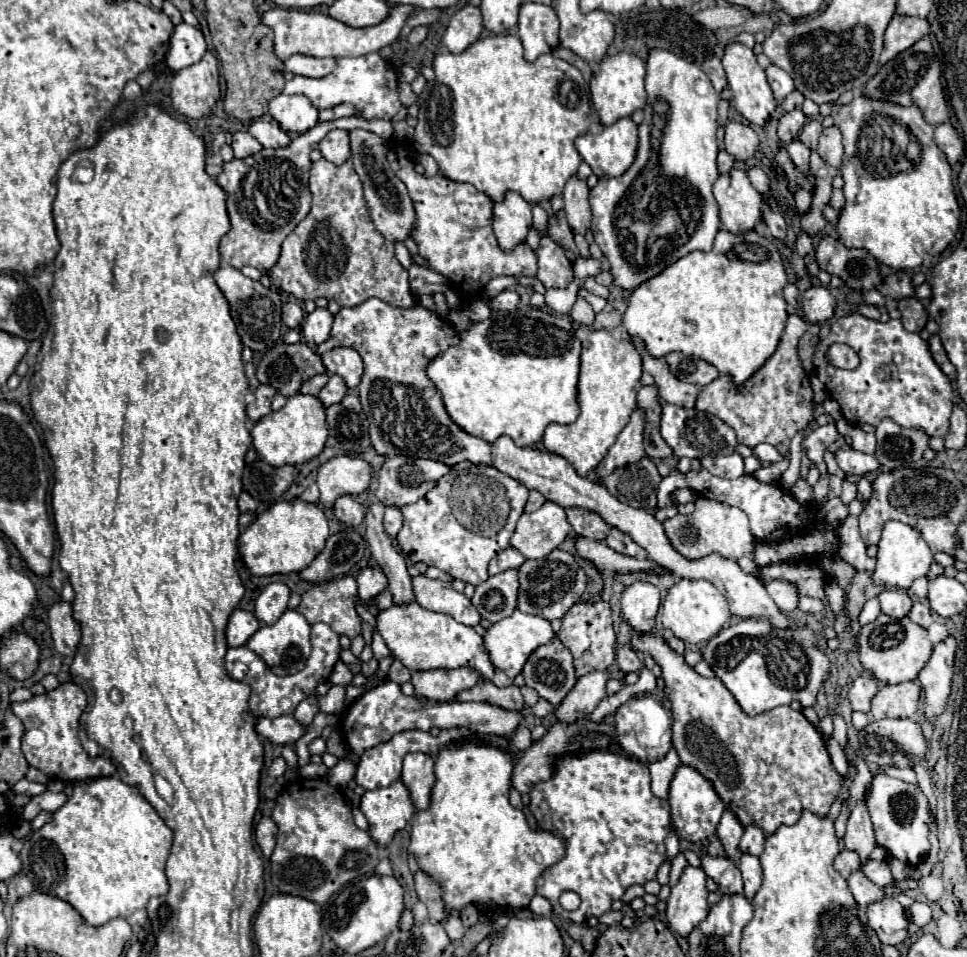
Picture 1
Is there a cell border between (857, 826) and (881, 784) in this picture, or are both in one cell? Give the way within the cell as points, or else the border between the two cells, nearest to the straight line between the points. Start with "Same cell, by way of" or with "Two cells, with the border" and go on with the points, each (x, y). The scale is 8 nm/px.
Two cells, with the border (865, 800), (870, 814), (870, 819), (872, 820), (877, 845)

